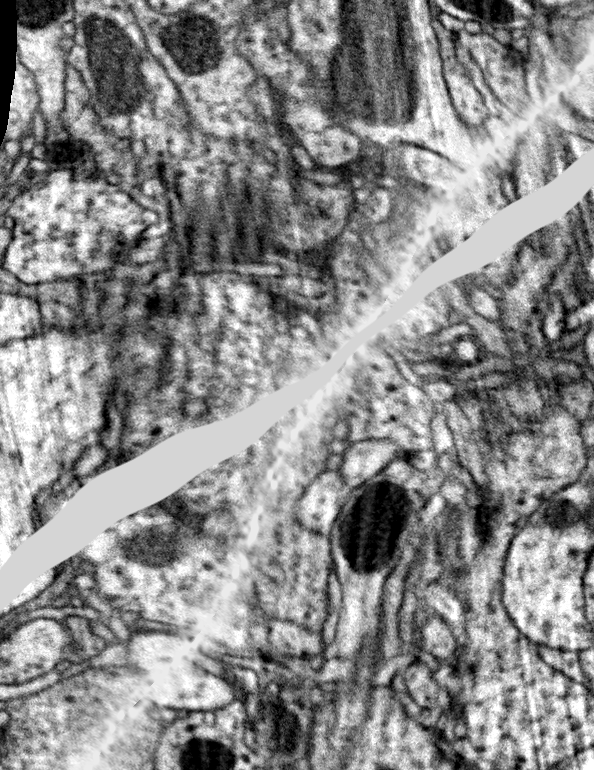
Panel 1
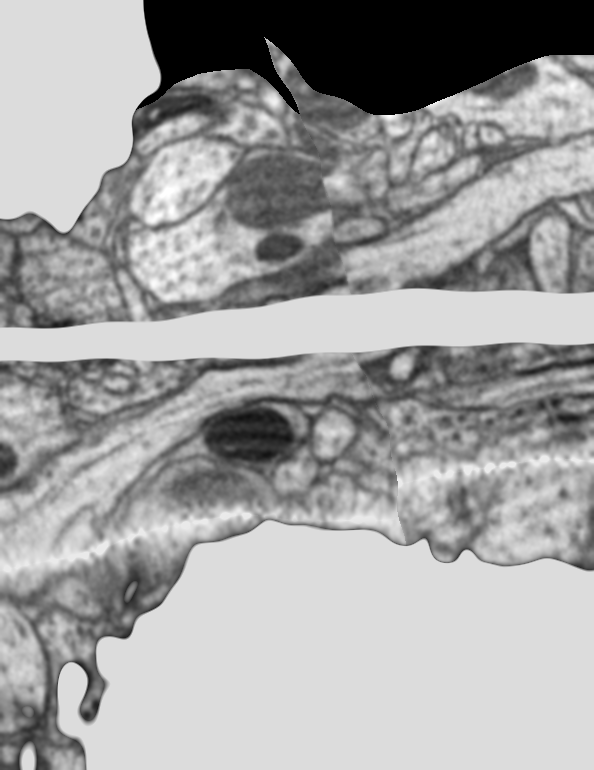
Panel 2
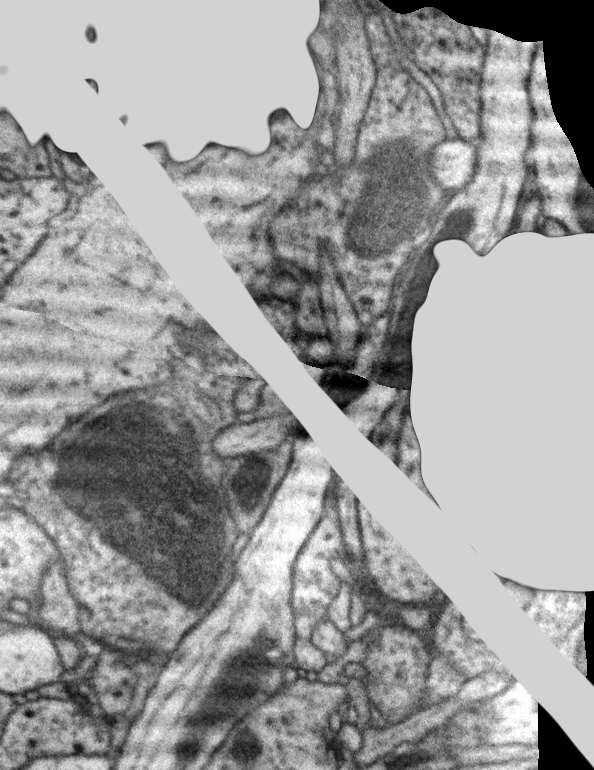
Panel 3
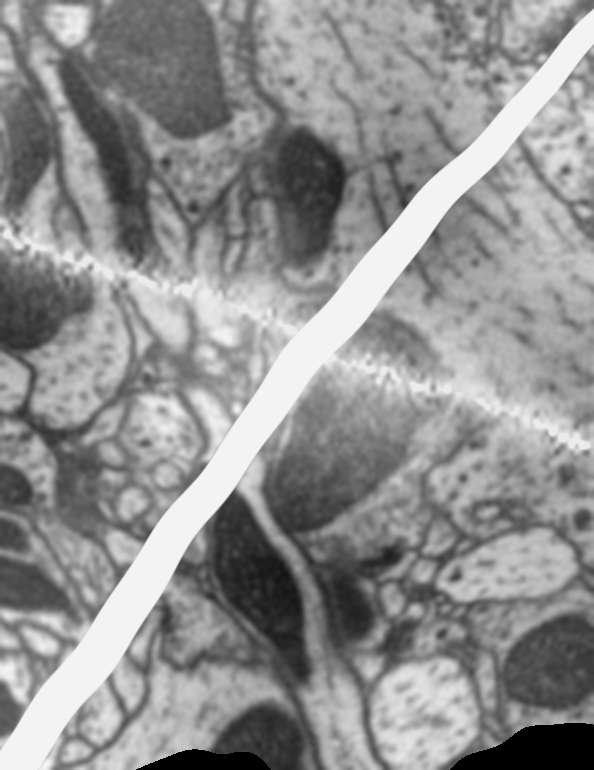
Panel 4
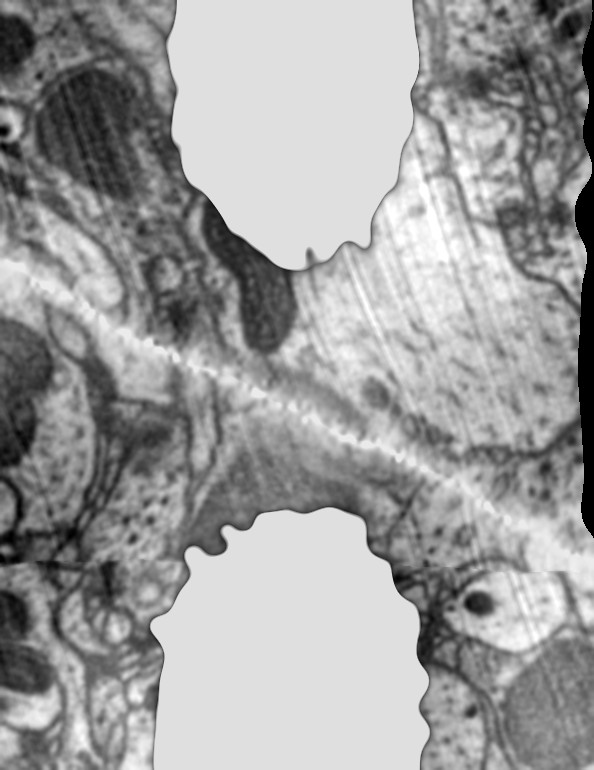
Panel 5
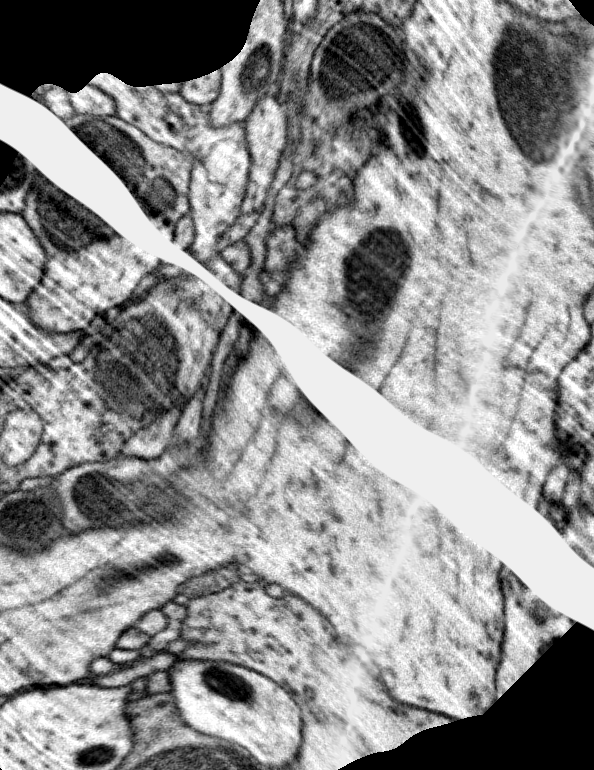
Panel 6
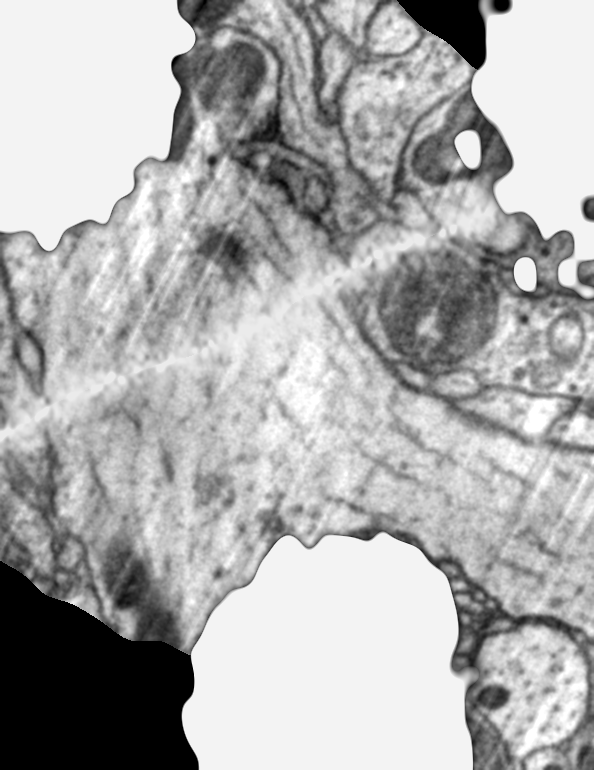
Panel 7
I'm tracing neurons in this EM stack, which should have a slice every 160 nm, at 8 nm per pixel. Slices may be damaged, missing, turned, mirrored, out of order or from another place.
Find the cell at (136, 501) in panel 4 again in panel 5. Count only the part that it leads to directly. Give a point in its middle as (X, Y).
(119, 628)

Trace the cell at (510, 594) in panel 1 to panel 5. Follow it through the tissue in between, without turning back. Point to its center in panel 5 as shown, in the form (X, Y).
(8, 394)

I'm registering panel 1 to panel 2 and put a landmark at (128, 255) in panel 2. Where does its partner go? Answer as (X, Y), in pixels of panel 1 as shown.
(562, 640)

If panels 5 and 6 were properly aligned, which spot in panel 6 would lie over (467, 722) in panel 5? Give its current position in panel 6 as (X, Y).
(72, 764)

